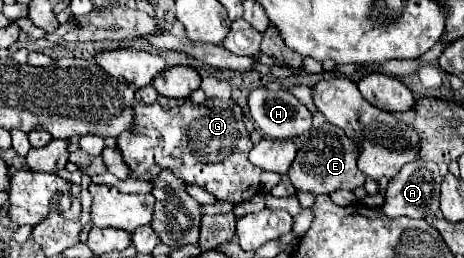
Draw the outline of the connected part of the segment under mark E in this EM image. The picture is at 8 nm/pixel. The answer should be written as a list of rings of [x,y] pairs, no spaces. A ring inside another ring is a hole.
[[[324,122],[320,128],[308,130],[298,140],[298,154],[292,162],[288,176],[296,190],[310,190],[314,194],[330,194],[334,190],[354,190],[358,186],[364,186],[366,176],[356,166],[358,160],[358,148],[336,128],[334,124]]]

